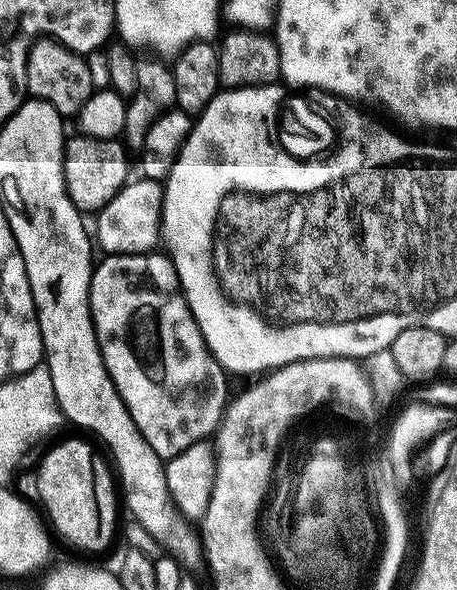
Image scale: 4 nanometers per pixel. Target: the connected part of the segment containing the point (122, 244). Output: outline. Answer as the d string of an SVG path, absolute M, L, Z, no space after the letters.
M139 177L135 180L127 181L119 192L106 207L97 211L98 234L96 230L96 242L106 249L107 255L111 254L149 254L155 249L154 245L159 245L162 236L162 196L164 186L162 182L154 182L151 178Z

